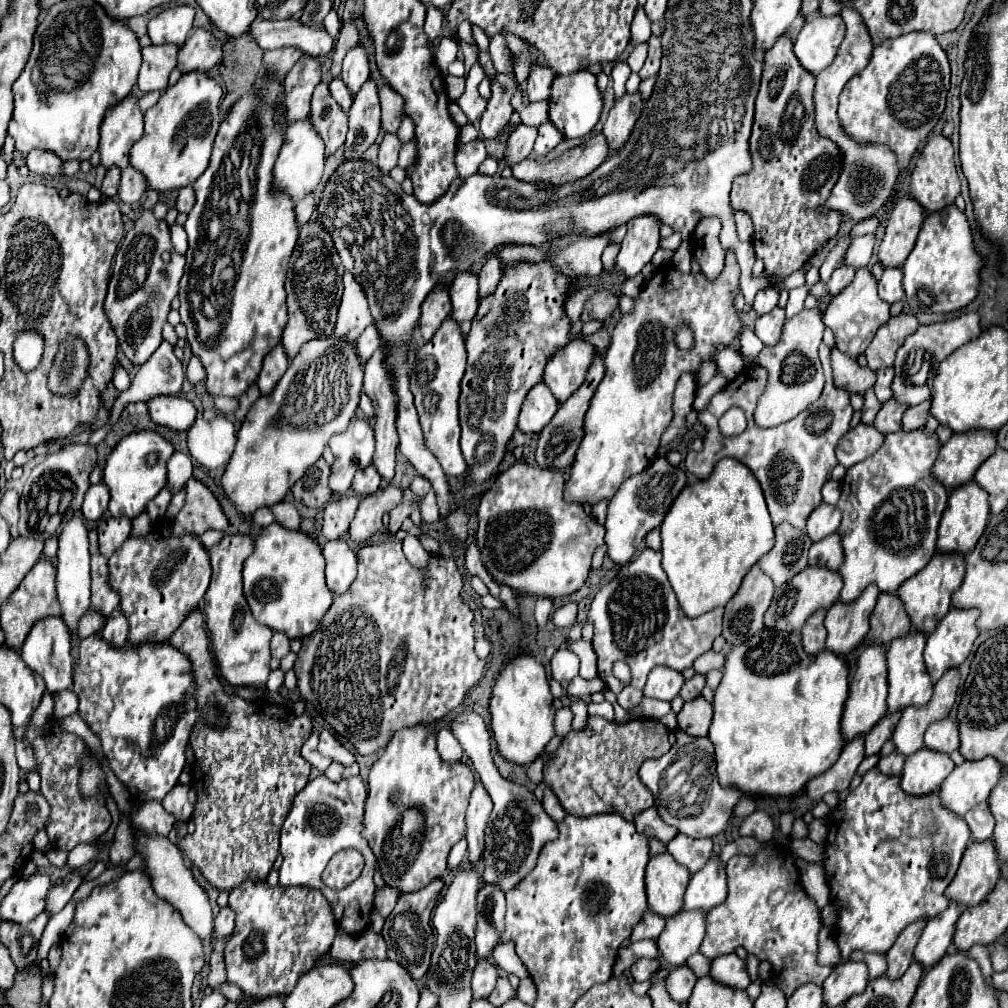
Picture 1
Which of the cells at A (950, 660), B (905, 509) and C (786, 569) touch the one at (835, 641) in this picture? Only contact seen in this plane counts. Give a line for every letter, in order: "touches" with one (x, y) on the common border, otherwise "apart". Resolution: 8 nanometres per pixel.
A: apart
B: touches (861, 593)
C: apart

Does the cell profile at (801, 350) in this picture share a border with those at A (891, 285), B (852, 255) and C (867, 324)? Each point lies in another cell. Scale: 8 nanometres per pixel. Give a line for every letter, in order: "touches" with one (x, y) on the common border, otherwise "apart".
A: apart
B: apart
C: touches (822, 320)

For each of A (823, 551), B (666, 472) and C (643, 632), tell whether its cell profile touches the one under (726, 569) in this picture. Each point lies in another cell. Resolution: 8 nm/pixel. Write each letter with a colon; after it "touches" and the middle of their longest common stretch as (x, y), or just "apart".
A: apart
B: touches (672, 502)
C: touches (675, 595)

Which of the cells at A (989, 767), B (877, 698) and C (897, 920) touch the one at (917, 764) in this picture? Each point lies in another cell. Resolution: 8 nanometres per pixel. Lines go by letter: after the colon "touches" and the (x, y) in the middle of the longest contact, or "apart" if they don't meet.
A: touches (946, 776)
B: apart
C: touches (910, 794)

